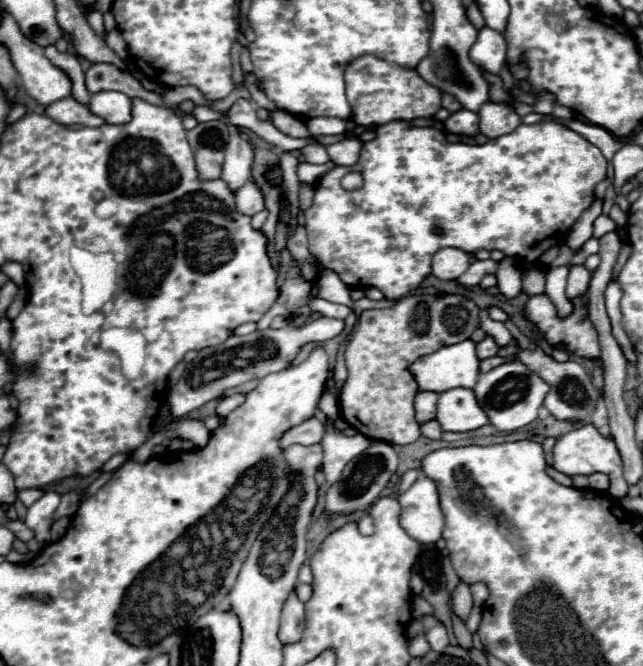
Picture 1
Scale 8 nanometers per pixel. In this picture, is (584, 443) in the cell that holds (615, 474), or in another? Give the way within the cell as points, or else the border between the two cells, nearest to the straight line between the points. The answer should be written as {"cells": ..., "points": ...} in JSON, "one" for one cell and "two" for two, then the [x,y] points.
{"cells":"one","points":[[615,467],[596,456],[588,444]]}

